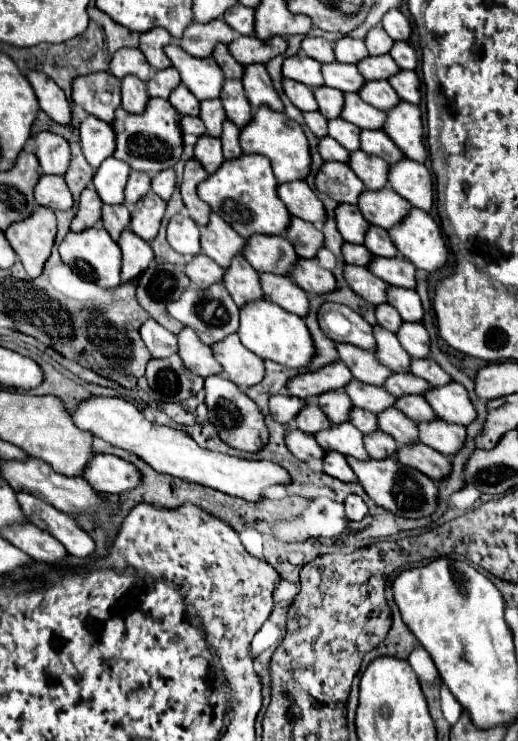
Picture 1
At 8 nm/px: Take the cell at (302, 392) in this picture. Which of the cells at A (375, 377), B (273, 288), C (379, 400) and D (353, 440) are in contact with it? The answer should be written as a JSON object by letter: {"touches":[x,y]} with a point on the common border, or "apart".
{"A":{"touches":[347,367]},"B":"apart","C":{"touches":[347,383]},"D":"apart"}

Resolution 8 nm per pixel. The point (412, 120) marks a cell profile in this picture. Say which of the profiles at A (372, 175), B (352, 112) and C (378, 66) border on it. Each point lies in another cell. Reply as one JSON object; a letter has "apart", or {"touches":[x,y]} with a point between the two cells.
{"A":"apart","B":{"touches":[384,121]},"C":"apart"}

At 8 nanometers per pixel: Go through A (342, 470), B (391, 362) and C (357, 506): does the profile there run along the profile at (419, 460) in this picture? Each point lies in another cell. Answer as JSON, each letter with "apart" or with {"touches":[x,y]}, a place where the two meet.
{"A":"apart","B":"apart","C":"apart"}

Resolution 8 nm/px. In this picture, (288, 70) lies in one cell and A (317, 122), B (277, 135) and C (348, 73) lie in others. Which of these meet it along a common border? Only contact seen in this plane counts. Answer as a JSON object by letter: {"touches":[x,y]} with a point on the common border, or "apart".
{"A":"apart","B":"apart","C":{"touches":[321,74]}}

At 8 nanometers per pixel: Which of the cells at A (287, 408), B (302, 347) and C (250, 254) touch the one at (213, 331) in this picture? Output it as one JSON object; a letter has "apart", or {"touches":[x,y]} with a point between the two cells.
{"A":"apart","B":{"touches":[238,319]},"C":"apart"}

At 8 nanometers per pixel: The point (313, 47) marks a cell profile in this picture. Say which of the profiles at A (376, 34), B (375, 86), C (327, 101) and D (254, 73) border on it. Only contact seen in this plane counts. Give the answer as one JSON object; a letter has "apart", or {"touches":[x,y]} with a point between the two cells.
{"A":"apart","B":"apart","C":"apart","D":"apart"}

